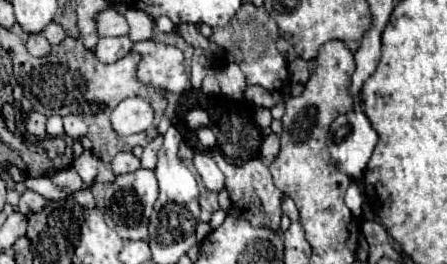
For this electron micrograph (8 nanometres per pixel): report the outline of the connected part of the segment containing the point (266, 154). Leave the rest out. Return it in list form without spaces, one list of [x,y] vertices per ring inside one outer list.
[[[269,133],[261,145],[261,161],[269,167],[275,161],[277,153],[279,153],[279,135]]]

